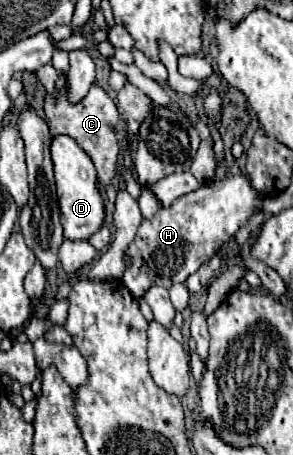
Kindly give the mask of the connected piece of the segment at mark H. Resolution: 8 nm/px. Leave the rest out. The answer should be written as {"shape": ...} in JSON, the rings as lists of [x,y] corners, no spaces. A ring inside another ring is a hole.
{"shape":[[[228,176],[178,198],[170,208],[162,208],[152,220],[142,220],[134,242],[126,250],[132,264],[126,268],[122,282],[134,298],[142,298],[152,284],[170,288],[176,282],[186,282],[186,278],[208,262],[238,228],[248,224],[254,212],[262,210],[262,204],[264,198],[252,190],[246,176]]]}

